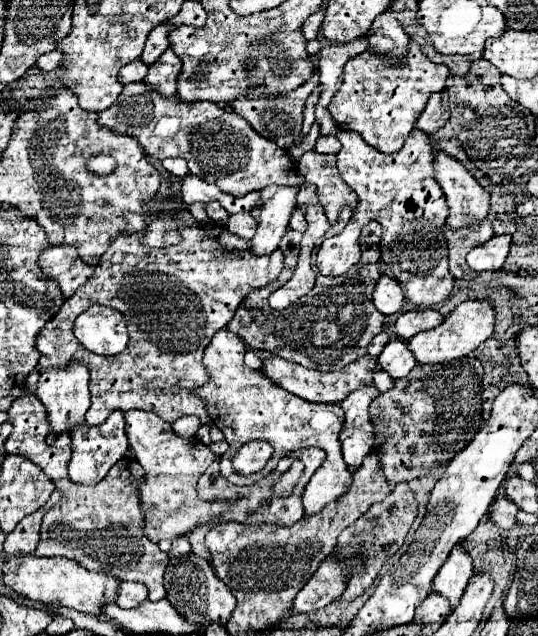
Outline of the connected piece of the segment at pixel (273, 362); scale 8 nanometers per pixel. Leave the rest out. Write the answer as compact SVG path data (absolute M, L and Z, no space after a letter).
M269 355L269 359L263 361L261 373L267 375L281 389L285 389L285 391L289 391L289 393L293 393L297 397L303 397L307 401L315 401L315 403L341 403L351 391L359 389L361 385L375 385L381 393L389 391L391 385L393 385L393 379L387 373L383 373L381 369L377 369L377 359L373 359L369 355L363 355L359 361L349 363L345 369L331 371L331 373L319 373L319 371L307 369L307 367L303 367L299 363L285 361L285 359L277 357L277 355Z

